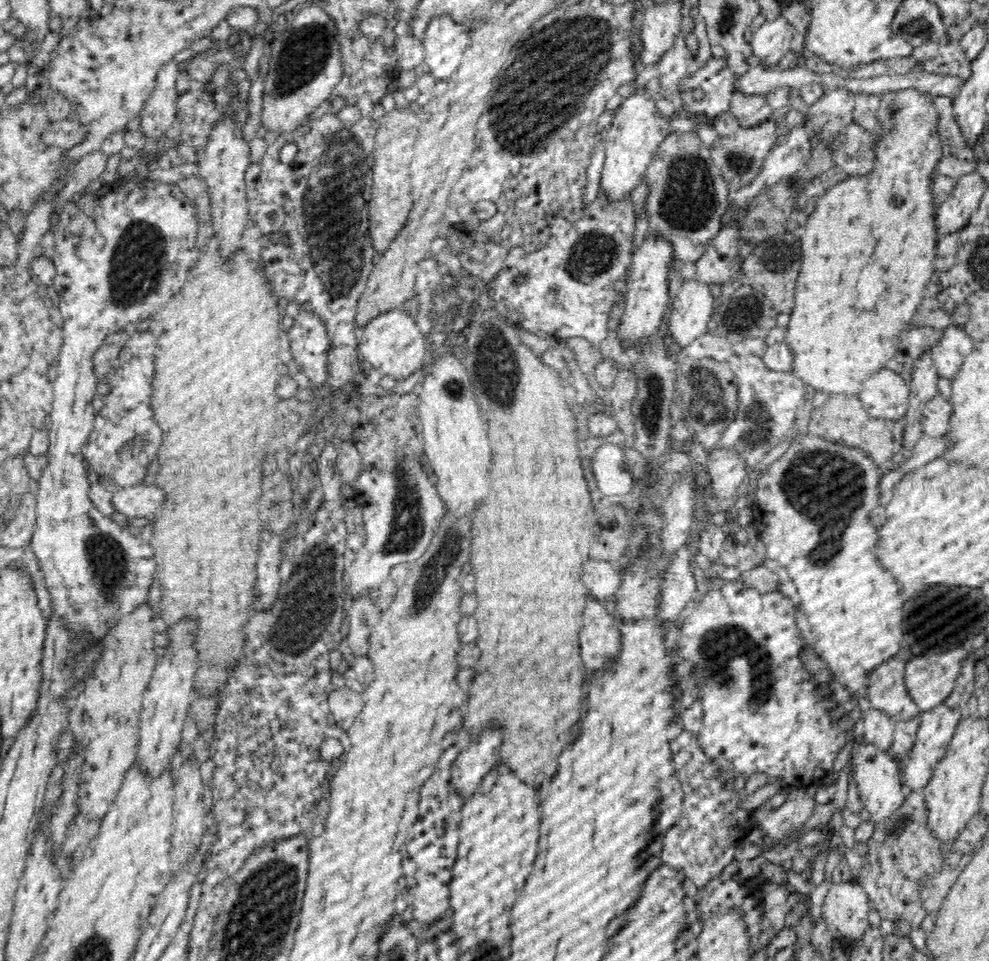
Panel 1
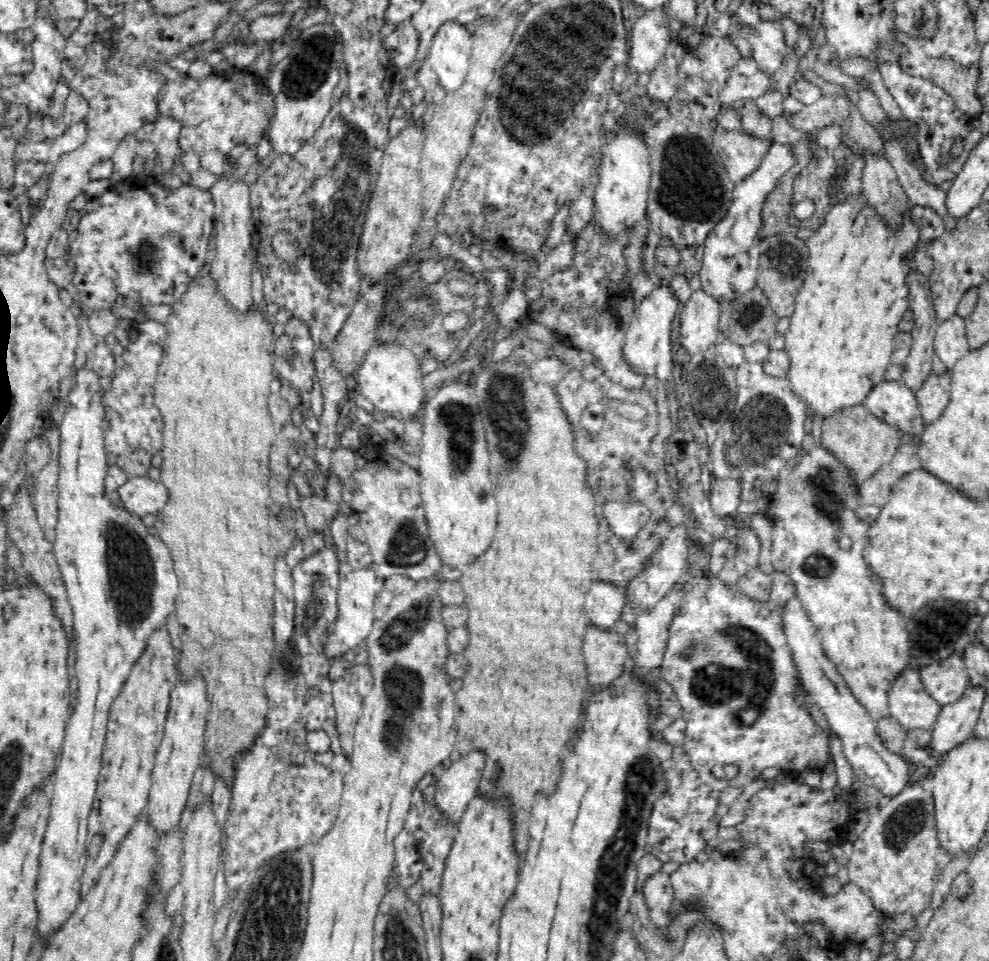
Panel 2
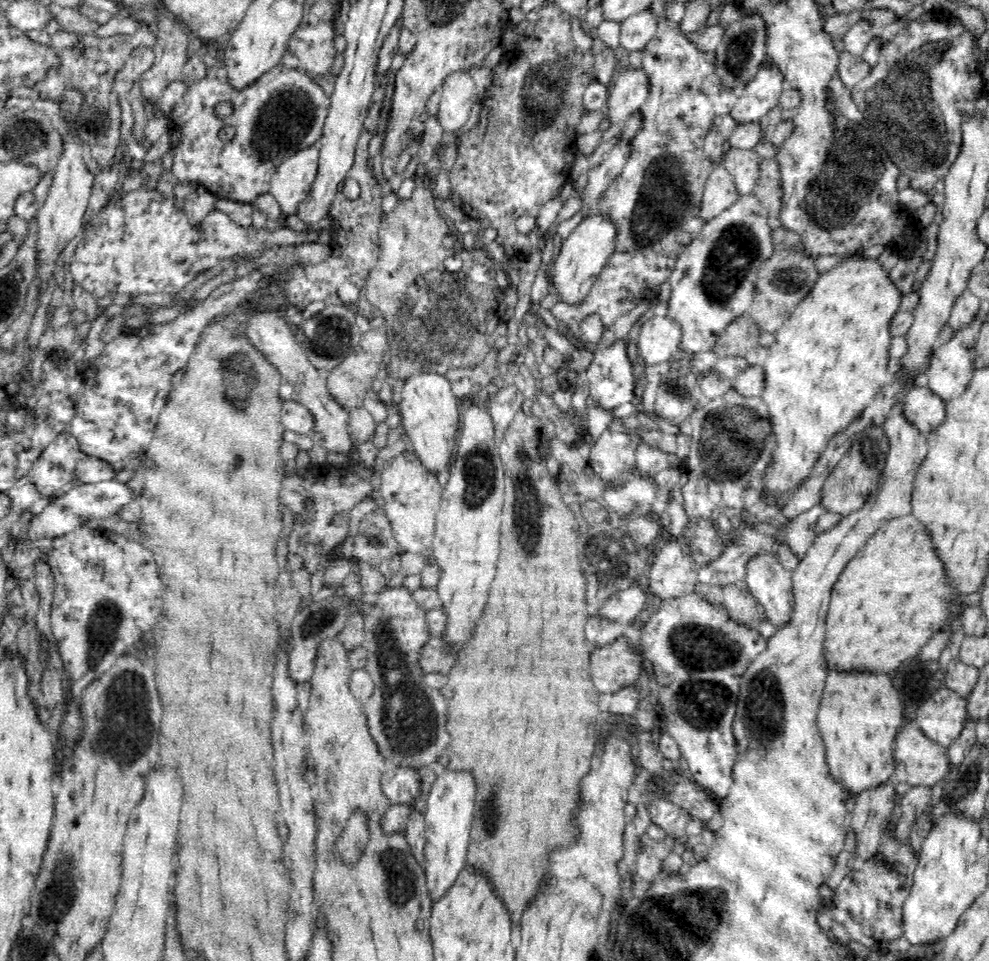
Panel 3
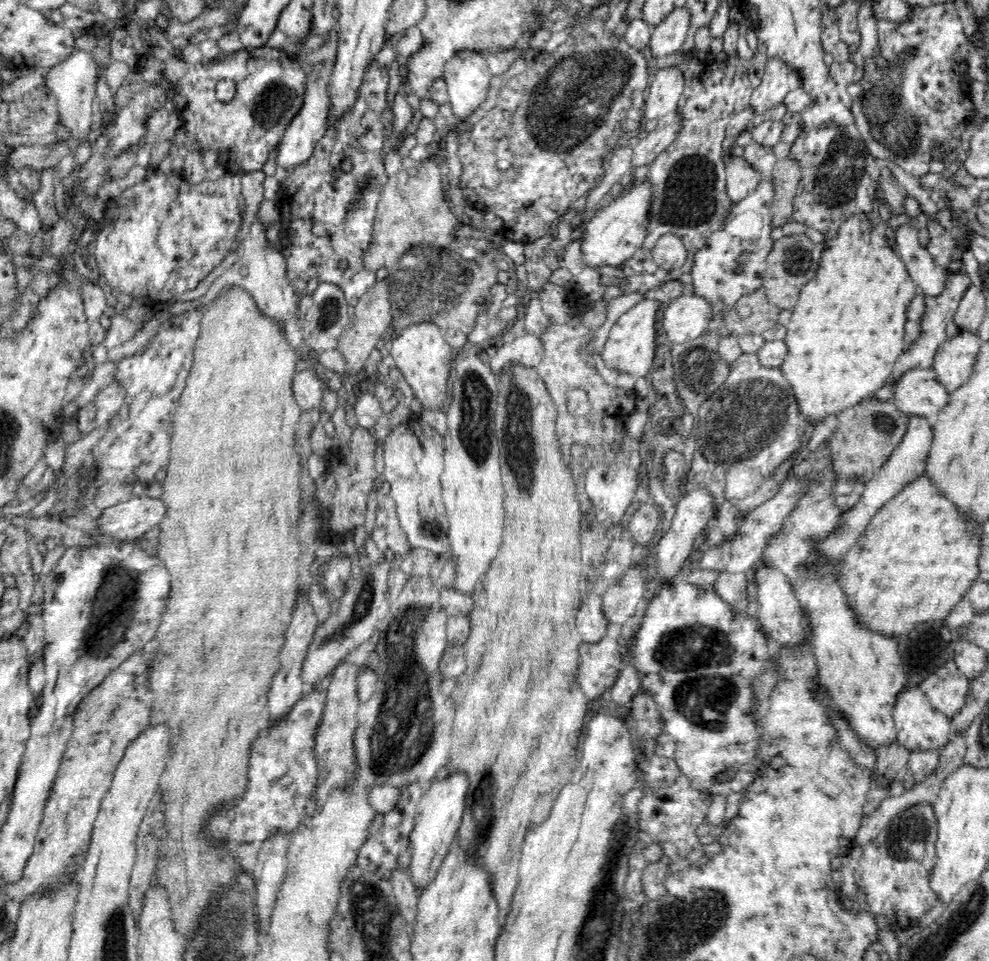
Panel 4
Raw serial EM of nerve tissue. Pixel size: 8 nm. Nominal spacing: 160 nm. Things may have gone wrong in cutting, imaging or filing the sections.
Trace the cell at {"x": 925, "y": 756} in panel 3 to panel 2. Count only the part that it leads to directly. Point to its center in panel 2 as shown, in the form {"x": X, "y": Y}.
{"x": 910, "y": 703}

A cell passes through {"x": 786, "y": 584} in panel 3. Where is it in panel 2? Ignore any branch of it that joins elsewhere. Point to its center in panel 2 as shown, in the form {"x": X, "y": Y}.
{"x": 887, "y": 771}

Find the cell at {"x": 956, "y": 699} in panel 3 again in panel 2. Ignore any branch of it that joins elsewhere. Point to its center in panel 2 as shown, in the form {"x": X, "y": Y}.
{"x": 946, "y": 681}

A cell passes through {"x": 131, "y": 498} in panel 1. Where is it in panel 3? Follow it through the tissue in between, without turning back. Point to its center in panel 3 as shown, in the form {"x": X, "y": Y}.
{"x": 92, "y": 501}

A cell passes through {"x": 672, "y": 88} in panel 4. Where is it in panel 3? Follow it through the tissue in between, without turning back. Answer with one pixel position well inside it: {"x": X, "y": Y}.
{"x": 628, "y": 94}

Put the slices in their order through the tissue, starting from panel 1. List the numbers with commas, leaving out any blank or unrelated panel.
1, 2, 4, 3

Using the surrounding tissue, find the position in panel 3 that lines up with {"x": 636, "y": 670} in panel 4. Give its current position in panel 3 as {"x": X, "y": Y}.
{"x": 651, "y": 662}

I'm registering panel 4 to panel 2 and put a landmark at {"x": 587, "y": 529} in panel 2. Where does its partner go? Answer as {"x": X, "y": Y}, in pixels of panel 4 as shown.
{"x": 576, "y": 513}

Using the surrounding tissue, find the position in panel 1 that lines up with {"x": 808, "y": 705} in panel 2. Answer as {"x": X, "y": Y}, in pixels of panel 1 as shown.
{"x": 805, "y": 712}

